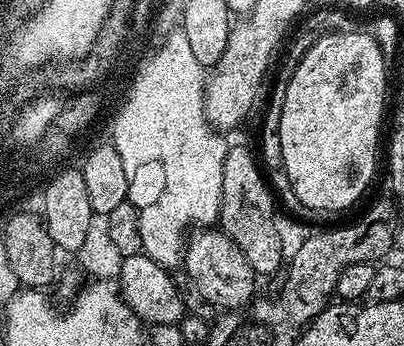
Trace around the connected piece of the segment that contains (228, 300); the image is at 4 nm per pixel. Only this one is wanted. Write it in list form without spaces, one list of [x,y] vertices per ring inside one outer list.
[[[197,229],[186,238],[183,248],[184,267],[194,289],[207,302],[221,307],[217,309],[245,307],[255,298],[253,290],[258,280],[251,265],[247,265],[247,257],[243,257],[243,249],[239,249],[239,245],[235,245],[235,241],[231,241],[231,237],[227,237],[220,229]]]

